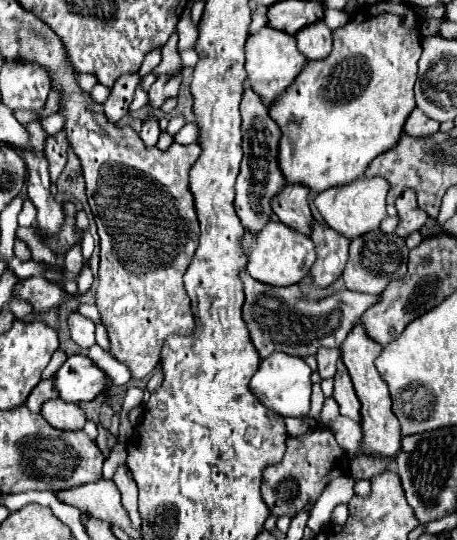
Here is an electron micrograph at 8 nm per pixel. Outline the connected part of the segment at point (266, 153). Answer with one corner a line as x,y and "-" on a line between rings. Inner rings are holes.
245,89
243,101
241,101
241,115
243,115
243,161
241,171
237,177
237,197
235,197
235,211
241,219
241,225
245,231
251,231
251,235
259,235
259,231
269,223
271,219
271,199
277,195
279,189
285,187
285,179
277,165
277,145
281,131
277,123
269,117
267,107
261,103
261,99
251,91

